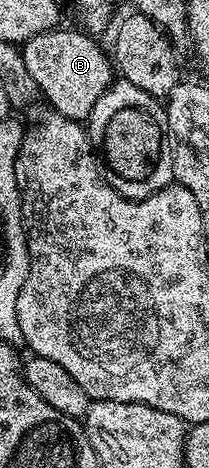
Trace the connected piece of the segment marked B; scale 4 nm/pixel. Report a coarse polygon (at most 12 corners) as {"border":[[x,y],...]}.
{"border":[[80,29],[24,43],[50,107],[85,120],[113,85],[106,47]]}

